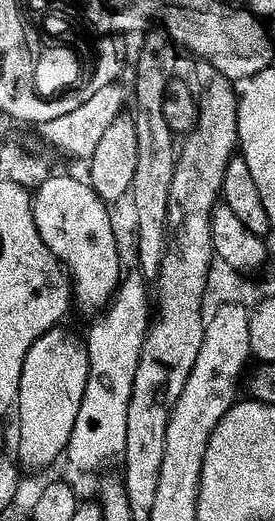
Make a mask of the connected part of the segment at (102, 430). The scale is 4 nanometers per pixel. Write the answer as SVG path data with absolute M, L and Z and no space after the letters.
M139 271L130 273L122 278L115 300L96 320L100 321L92 327L91 334L85 337L91 364L88 387L65 452L65 460L83 473L101 468L114 457L116 460L127 446L129 399L133 395L133 383L137 379L147 330L153 320L153 303L147 299L149 282Z

